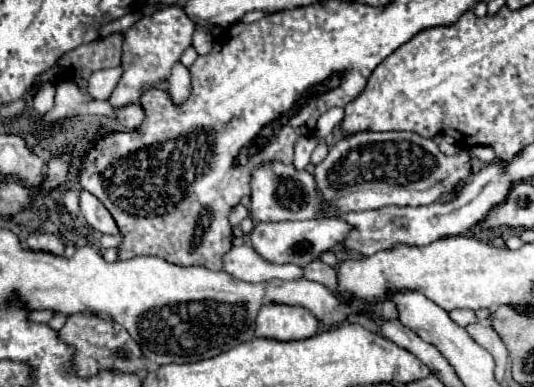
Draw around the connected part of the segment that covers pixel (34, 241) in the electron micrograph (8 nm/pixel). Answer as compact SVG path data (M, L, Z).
M47 232L31 234L27 238L27 246L29 250L35 250L35 252L51 252L55 256L63 256L63 242L55 234L47 234Z

